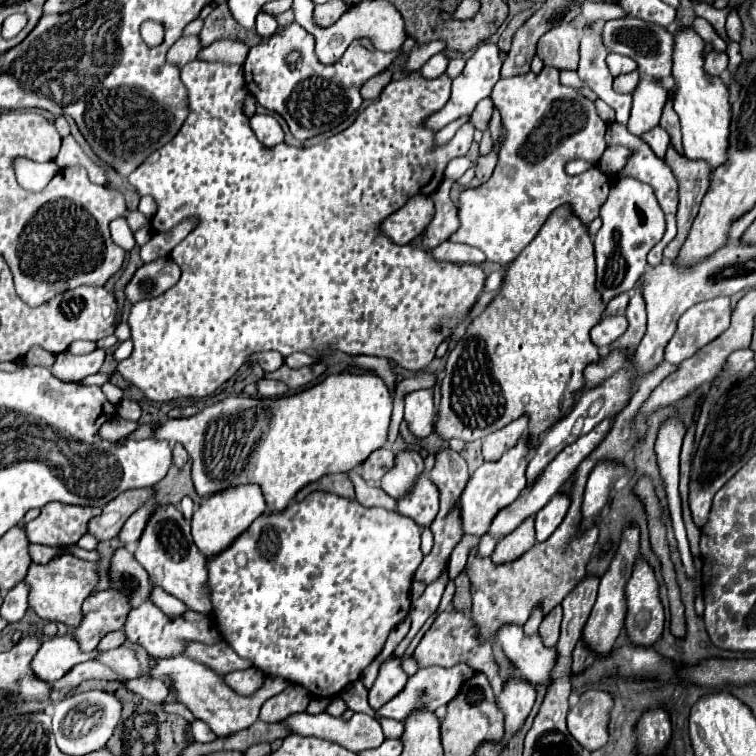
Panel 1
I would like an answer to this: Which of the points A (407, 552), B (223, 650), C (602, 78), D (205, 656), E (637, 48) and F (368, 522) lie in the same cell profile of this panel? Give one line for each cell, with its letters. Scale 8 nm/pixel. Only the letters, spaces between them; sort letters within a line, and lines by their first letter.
A F
B D
C
E

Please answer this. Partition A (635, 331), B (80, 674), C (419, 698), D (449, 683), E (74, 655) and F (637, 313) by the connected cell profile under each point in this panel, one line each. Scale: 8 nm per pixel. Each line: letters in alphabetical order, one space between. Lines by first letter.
A F
B
C D
E

